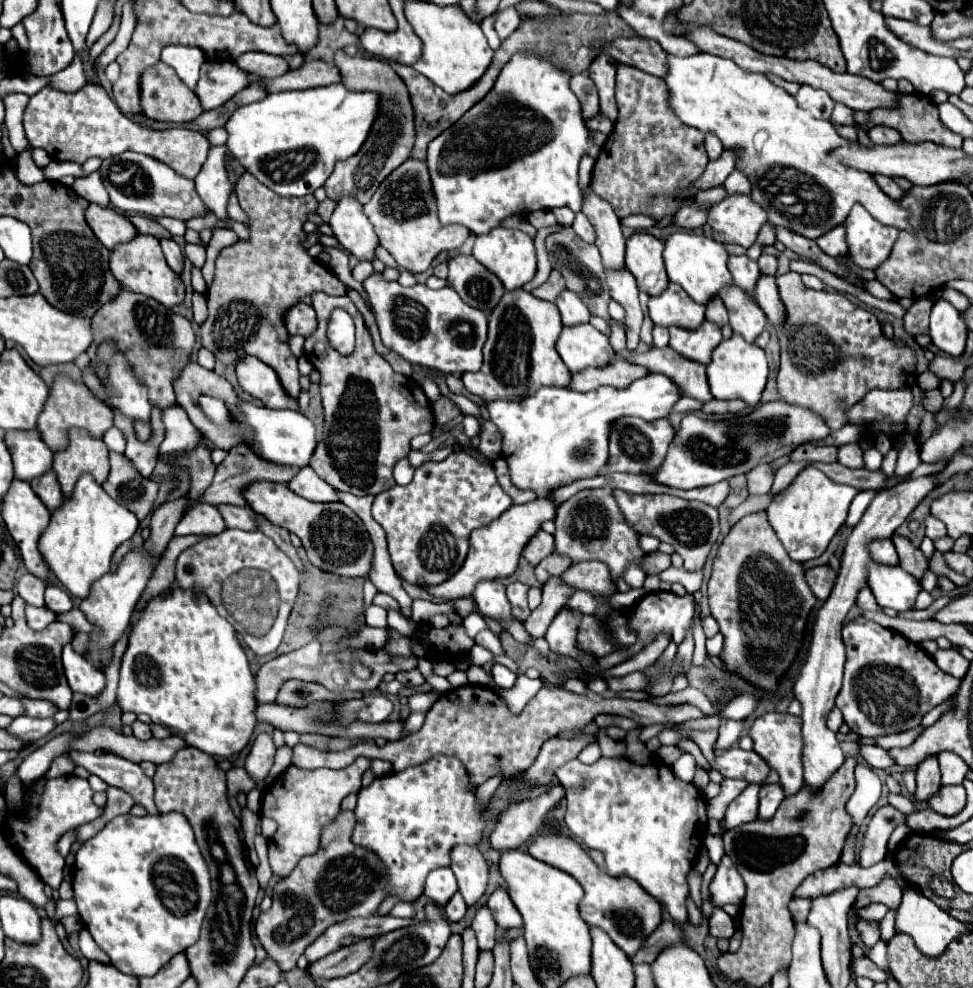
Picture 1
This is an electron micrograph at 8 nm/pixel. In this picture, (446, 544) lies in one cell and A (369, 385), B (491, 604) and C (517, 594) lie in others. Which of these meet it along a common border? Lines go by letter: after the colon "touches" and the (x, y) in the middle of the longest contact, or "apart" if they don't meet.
A: touches (385, 490)
B: apart
C: apart

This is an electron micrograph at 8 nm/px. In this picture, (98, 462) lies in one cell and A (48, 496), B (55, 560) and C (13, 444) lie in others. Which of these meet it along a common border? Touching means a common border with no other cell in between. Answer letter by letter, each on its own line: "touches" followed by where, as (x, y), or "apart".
A: touches (58, 483)
B: touches (78, 480)
C: touches (53, 460)

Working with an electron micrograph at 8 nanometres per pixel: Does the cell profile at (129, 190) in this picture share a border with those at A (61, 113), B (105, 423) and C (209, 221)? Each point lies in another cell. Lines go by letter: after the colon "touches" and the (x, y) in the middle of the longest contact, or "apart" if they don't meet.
A: touches (152, 158)
B: apart
C: touches (196, 215)

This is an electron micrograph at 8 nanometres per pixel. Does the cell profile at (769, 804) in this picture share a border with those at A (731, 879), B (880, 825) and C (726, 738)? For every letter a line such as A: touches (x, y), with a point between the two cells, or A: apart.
A: apart
B: apart
C: apart

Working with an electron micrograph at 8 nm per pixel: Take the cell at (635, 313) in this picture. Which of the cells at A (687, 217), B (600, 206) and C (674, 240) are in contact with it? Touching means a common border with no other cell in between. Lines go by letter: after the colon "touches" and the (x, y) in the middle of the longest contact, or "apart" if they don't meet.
A: apart
B: touches (614, 268)
C: apart

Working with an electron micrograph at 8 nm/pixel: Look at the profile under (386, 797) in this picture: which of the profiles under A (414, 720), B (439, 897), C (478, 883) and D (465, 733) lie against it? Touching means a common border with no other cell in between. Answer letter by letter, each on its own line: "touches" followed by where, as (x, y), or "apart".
A: apart
B: touches (429, 872)
C: touches (454, 847)
D: touches (446, 756)

